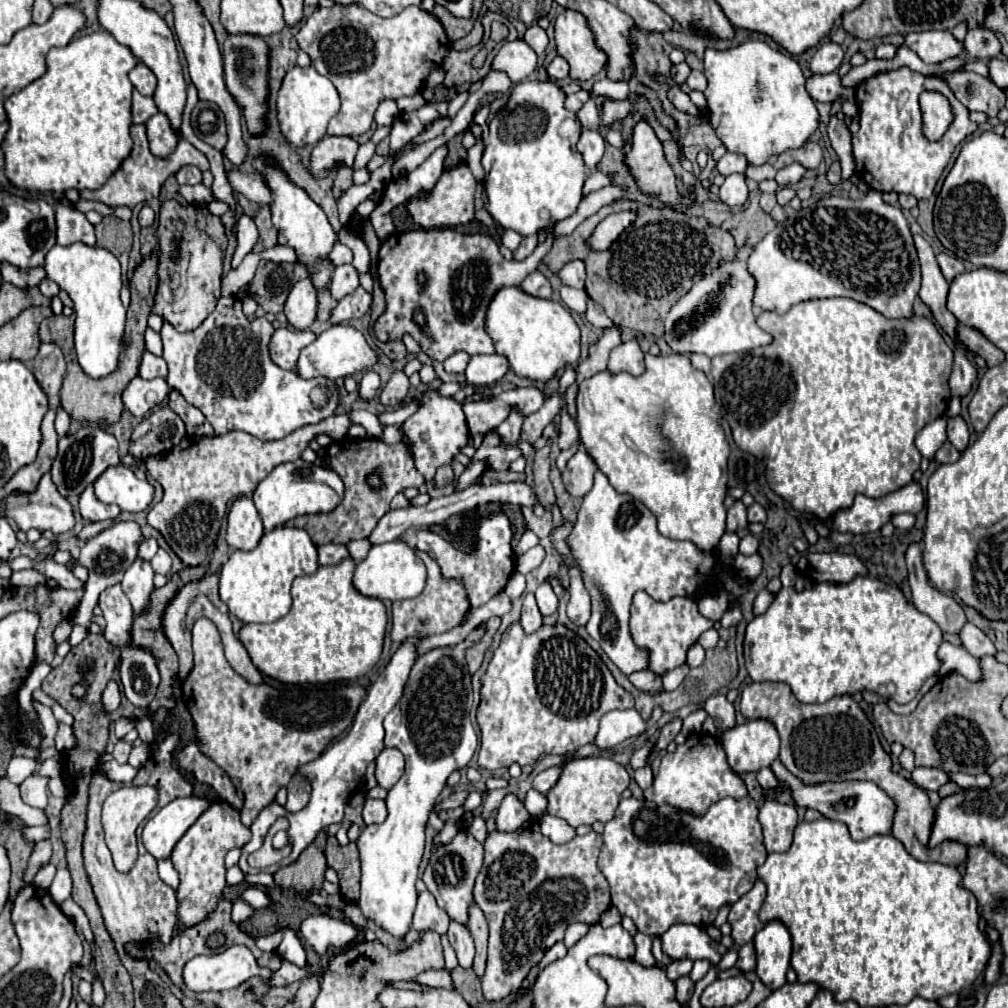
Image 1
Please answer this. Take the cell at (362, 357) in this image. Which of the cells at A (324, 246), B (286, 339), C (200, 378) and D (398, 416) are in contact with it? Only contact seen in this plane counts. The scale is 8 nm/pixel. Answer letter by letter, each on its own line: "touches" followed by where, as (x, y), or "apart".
A: apart
B: touches (300, 352)
C: touches (313, 377)
D: apart

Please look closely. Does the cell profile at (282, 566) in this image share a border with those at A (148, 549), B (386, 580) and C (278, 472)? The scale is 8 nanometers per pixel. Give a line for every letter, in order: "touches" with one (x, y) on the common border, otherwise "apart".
A: apart
B: apart
C: touches (274, 527)

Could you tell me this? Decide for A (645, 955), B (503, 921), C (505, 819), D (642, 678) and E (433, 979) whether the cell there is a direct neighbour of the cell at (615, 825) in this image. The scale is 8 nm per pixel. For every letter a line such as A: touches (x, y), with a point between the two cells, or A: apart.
A: touches (645, 933)
B: touches (602, 872)
C: apart
D: apart
E: apart

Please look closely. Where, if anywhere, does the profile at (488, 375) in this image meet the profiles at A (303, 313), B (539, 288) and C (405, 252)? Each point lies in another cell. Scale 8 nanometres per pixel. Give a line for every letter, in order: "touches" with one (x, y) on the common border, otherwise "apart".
A: apart
B: apart
C: touches (482, 354)

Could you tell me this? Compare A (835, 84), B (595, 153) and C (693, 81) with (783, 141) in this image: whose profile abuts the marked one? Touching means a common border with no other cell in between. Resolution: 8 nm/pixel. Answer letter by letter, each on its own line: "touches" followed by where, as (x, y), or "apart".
A: touches (808, 92)
B: apart
C: touches (706, 79)

